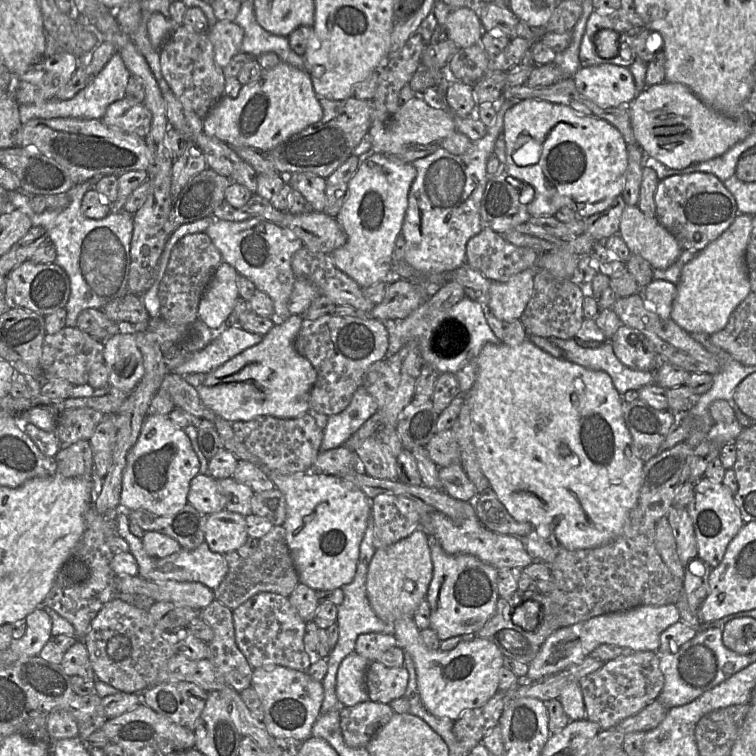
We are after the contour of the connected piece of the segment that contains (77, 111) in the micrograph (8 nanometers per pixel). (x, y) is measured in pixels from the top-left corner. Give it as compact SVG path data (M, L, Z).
M115 53L100 73L96 77L91 78L90 83L73 98L69 100L51 99L46 102L36 104L19 105L20 122L24 125L32 119L56 118L102 120L107 108L112 103L125 97L126 88L130 77L131 74L125 66L122 57L119 53Z

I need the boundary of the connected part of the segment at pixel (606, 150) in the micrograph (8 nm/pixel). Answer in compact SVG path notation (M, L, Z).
M522 99L504 115L503 138L507 181L514 187L525 184L534 189L530 202L520 196L520 201L527 205L530 216L554 216L560 208L566 206L575 212L576 217L586 219L604 211L617 196L622 196L628 167L627 143L618 129L604 119L578 113L563 104Z

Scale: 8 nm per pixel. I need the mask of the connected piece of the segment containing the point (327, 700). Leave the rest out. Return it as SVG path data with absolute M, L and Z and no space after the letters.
M372 511L369 517L368 526L360 545L360 555L356 575L354 580L341 587L344 592L344 600L337 609L337 624L339 627L339 638L335 647L327 657L328 669L322 681L324 689L324 697L321 705L321 713L327 713L333 709L340 707L336 696L336 678L338 668L342 660L355 651L356 639L360 634L372 632L385 632L393 634L393 627L386 625L373 611L366 592L366 580L370 562L375 554L374 546L374 522Z

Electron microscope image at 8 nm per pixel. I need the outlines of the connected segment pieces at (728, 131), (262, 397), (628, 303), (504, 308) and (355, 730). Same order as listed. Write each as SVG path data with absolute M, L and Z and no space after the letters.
M663 83L646 87L628 105L632 130L637 144L648 157L670 169L684 169L724 154L752 131L754 118L727 117L705 105L692 91L680 83Z
M292 314L284 322L275 324L263 336L260 343L247 348L240 354L206 374L203 382L196 387L198 396L205 407L229 422L250 421L262 415L282 419L298 418L310 410L310 394L317 380L317 372L311 362L295 347L295 340L304 319Z
M642 292L618 298L611 309L617 314L623 325L637 329L649 339L655 351L660 355L661 361L668 361L689 373L714 375L720 371L718 360L671 318L662 319L646 303Z
M526 269L506 282L492 281L486 309L499 320L519 320L533 291L534 270Z
M368 700L354 706L340 707L339 714L345 743L352 748L366 748L395 712L389 704Z

